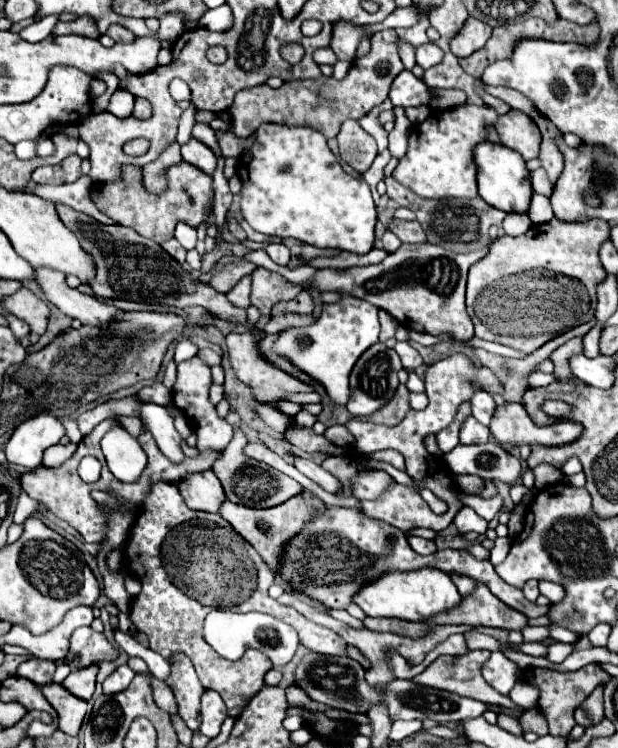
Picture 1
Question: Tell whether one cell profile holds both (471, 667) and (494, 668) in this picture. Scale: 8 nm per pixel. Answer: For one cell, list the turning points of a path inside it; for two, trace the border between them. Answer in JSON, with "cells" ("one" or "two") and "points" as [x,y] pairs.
{"cells":"two","points":[[492,652],[489,660],[483,665],[483,677],[495,691],[498,691],[501,695],[509,696]]}

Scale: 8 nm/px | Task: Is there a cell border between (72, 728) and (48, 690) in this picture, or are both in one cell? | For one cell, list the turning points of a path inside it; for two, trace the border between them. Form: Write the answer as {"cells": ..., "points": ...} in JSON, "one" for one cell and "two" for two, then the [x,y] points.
{"cells":"one","points":[[62,709]]}

